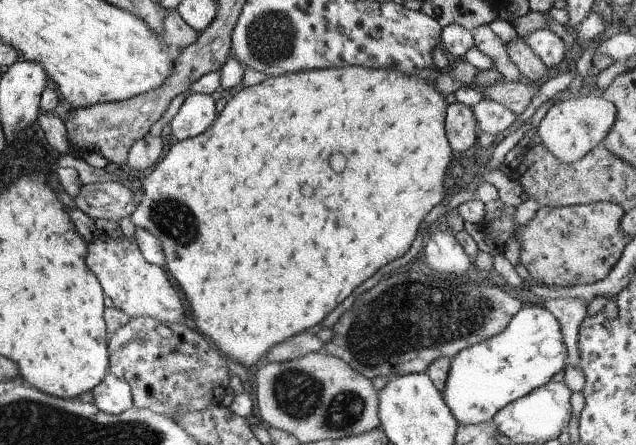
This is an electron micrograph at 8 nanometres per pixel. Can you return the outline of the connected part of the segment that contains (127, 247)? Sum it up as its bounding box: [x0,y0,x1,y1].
[85,232,185,324]

